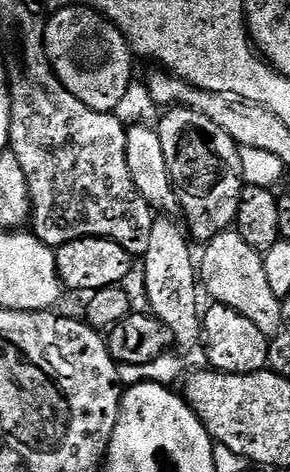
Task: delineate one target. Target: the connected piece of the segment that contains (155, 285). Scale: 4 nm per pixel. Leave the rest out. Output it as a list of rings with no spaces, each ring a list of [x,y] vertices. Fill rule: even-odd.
[[[156,218],[149,230],[149,250],[141,257],[143,264],[143,288],[147,291],[150,315],[156,316],[171,331],[172,341],[191,344],[201,336],[201,307],[197,287],[197,264],[191,261],[189,236],[171,218]],[[195,284],[196,288],[195,289]],[[151,307],[151,308],[150,308]]]

